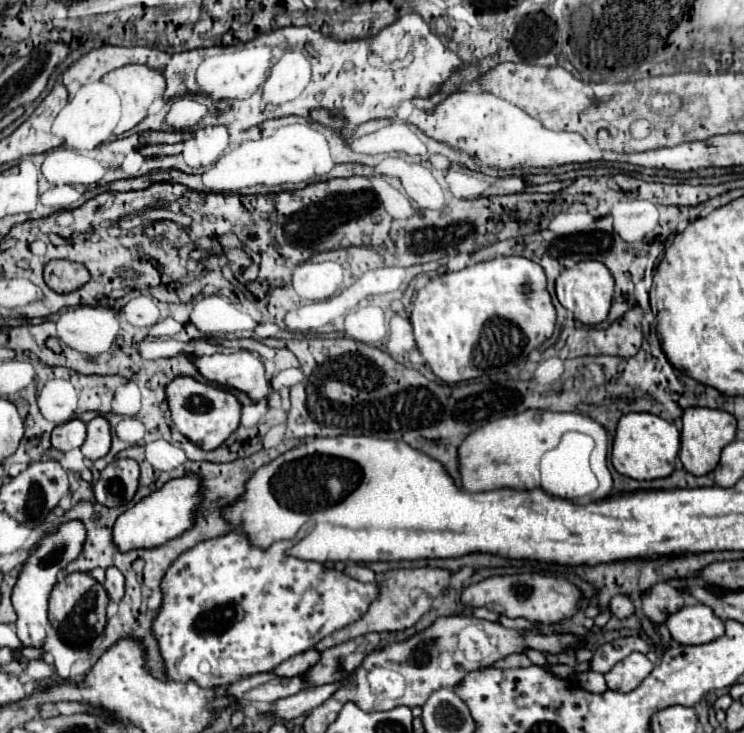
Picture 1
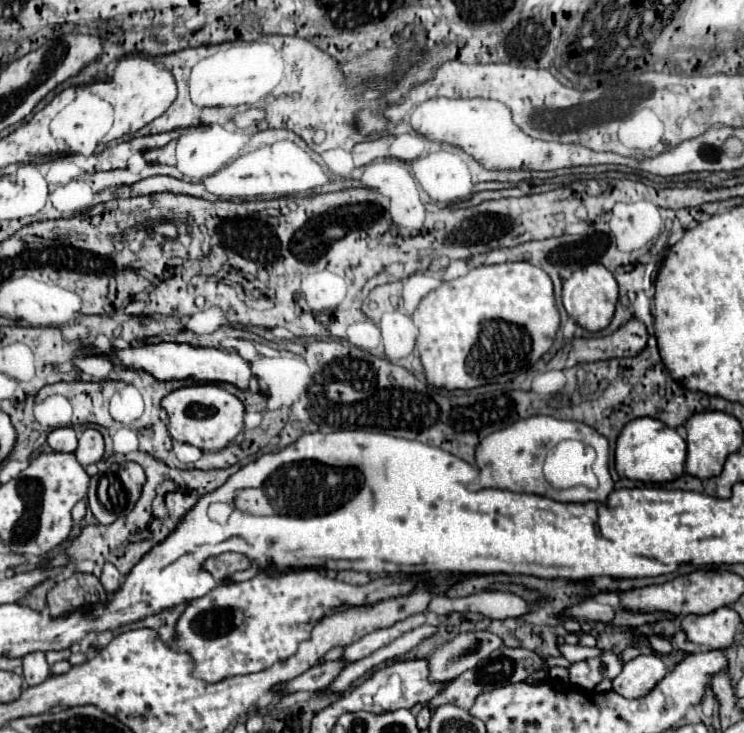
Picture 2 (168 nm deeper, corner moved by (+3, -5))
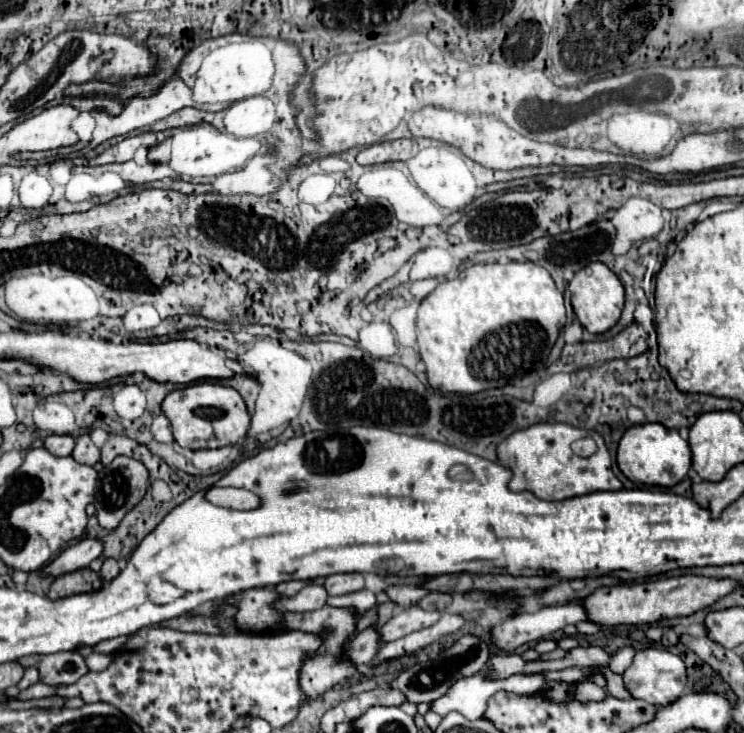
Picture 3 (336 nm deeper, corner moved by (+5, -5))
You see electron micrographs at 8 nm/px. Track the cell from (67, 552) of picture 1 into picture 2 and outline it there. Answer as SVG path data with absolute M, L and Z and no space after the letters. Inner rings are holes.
M35 651L23 657L23 679L27 685L39 685L49 677L49 665L43 651Z

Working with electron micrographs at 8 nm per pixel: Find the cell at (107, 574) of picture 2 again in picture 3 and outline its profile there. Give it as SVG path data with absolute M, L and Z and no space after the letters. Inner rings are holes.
M105 559L105 561L103 561L103 567L101 567L101 577L103 577L105 581L111 581L117 573L119 573L117 561L115 561L115 559Z

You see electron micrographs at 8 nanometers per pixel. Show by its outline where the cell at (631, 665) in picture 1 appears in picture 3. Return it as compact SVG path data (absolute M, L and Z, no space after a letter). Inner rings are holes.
M649 647L635 653L631 667L623 673L623 681L635 699L643 699L655 707L665 707L677 701L687 691L687 667L679 655Z

